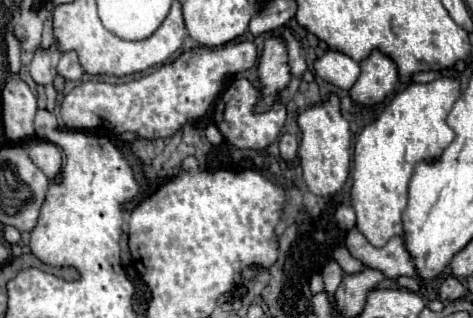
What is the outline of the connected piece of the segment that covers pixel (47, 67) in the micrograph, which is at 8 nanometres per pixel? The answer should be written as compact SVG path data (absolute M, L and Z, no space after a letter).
M56 40L52 42L50 48L46 48L46 50L38 48L34 52L34 58L30 62L30 76L34 78L36 84L44 86L44 84L48 84L48 82L54 80L54 76L56 76L56 64L58 64L60 56L62 56L62 52L58 50Z

